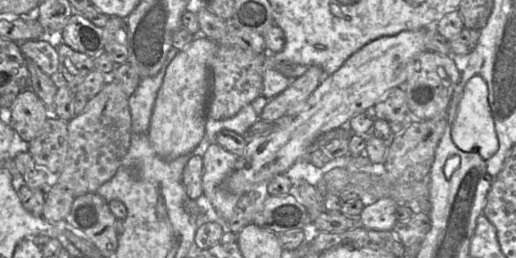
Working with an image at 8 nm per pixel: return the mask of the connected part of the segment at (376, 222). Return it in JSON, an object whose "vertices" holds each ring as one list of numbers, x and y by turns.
{"vertices":[[381,198,364,206,359,215,361,226,375,231,391,231,397,223,397,204,392,198]]}

